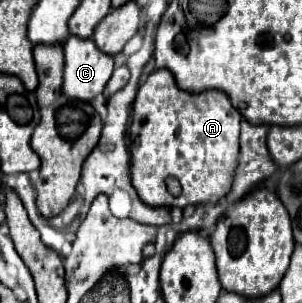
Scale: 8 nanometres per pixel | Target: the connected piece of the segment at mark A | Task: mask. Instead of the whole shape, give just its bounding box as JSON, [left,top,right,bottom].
[129,69,241,207]

